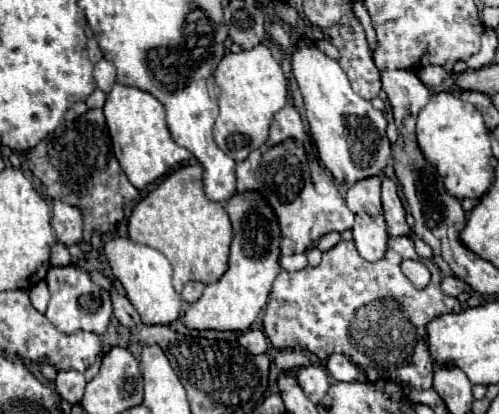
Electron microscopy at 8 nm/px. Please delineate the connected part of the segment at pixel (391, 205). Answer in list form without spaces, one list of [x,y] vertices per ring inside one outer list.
[[[384,179],[382,181],[382,207],[384,207],[384,217],[388,223],[388,233],[392,237],[412,237],[414,231],[412,227],[406,223],[406,213],[404,213],[404,205],[398,197],[398,185],[392,179]]]

